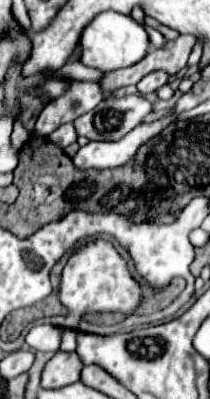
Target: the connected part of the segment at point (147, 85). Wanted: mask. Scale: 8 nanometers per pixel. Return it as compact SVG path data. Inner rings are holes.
M153 71L153 73L149 73L147 77L143 77L143 81L139 81L137 83L137 89L139 89L139 93L153 93L155 89L159 89L161 85L165 85L165 83L169 83L169 79L171 79L171 75L169 73L165 73L165 71Z

